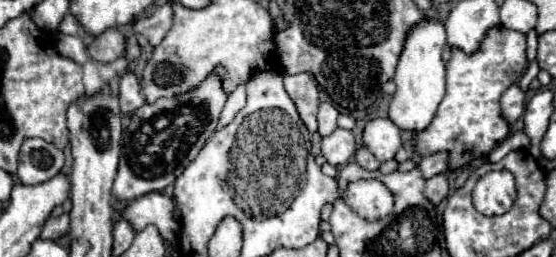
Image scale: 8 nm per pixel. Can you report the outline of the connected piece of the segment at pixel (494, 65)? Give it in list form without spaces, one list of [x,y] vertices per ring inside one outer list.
[[[494,26],[486,32],[486,40],[482,40],[474,56],[466,56],[460,48],[452,48],[452,56],[446,62],[446,96],[430,128],[414,132],[416,150],[422,156],[446,152],[450,170],[468,166],[474,158],[488,156],[510,136],[510,122],[502,116],[500,96],[508,86],[520,80],[526,64],[526,34],[502,26]]]

